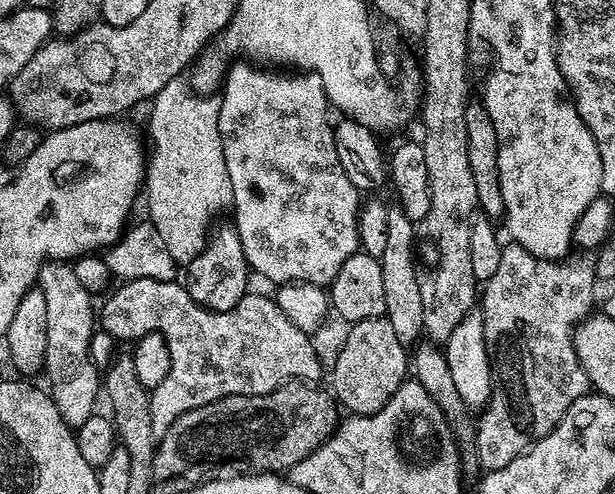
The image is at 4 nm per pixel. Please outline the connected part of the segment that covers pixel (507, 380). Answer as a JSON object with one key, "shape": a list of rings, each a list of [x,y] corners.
{"shape":[[[508,243],[502,248],[502,259],[494,275],[483,282],[478,312],[482,315],[486,331],[486,355],[492,368],[492,394],[476,421],[474,452],[481,470],[493,473],[506,467],[506,463],[527,451],[534,442],[550,435],[568,408],[589,392],[588,376],[578,363],[572,332],[593,312],[592,300],[598,287],[596,258],[589,255],[585,261],[572,260],[547,261],[530,255],[526,247]]]}

